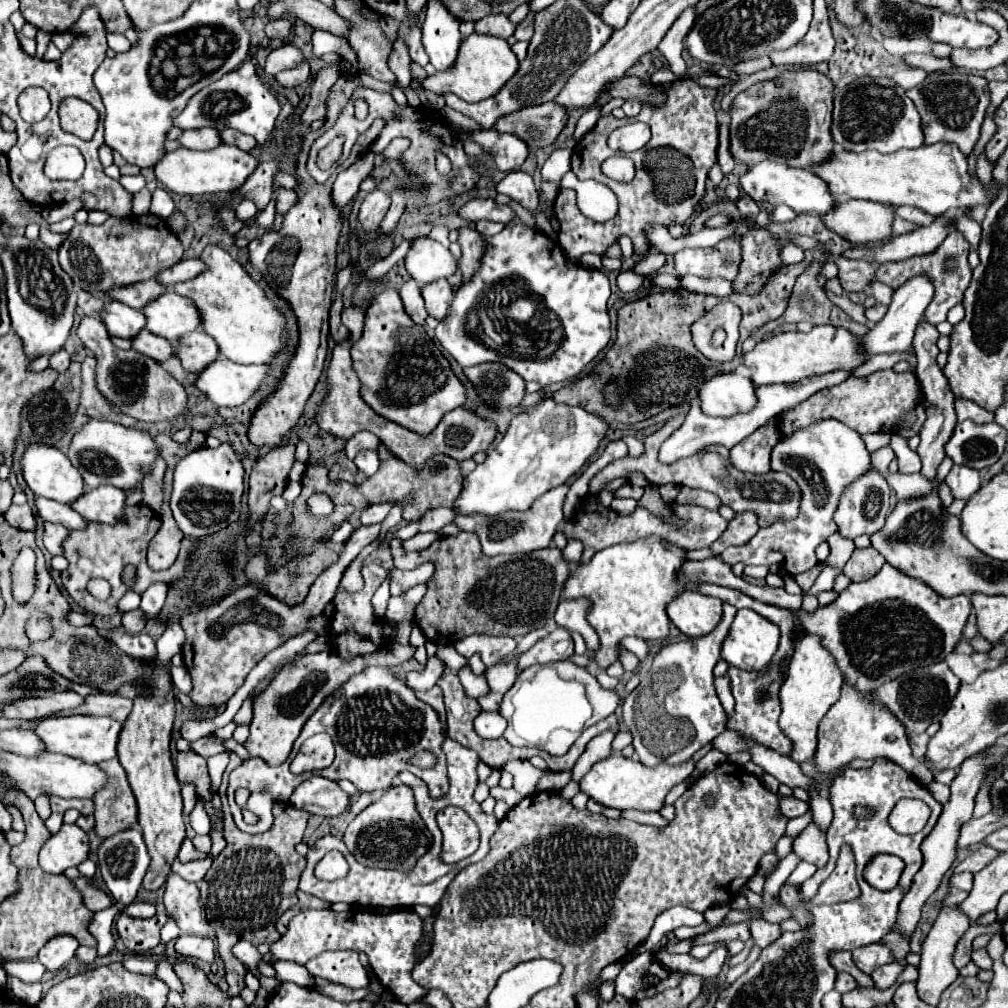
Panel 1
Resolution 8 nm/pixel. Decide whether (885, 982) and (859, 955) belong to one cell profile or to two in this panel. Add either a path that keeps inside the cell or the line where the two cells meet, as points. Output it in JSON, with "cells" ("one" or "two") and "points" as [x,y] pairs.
{"cells":"two","points":[[870,976],[870,974],[872,974],[872,972],[876,968],[897,961]]}

